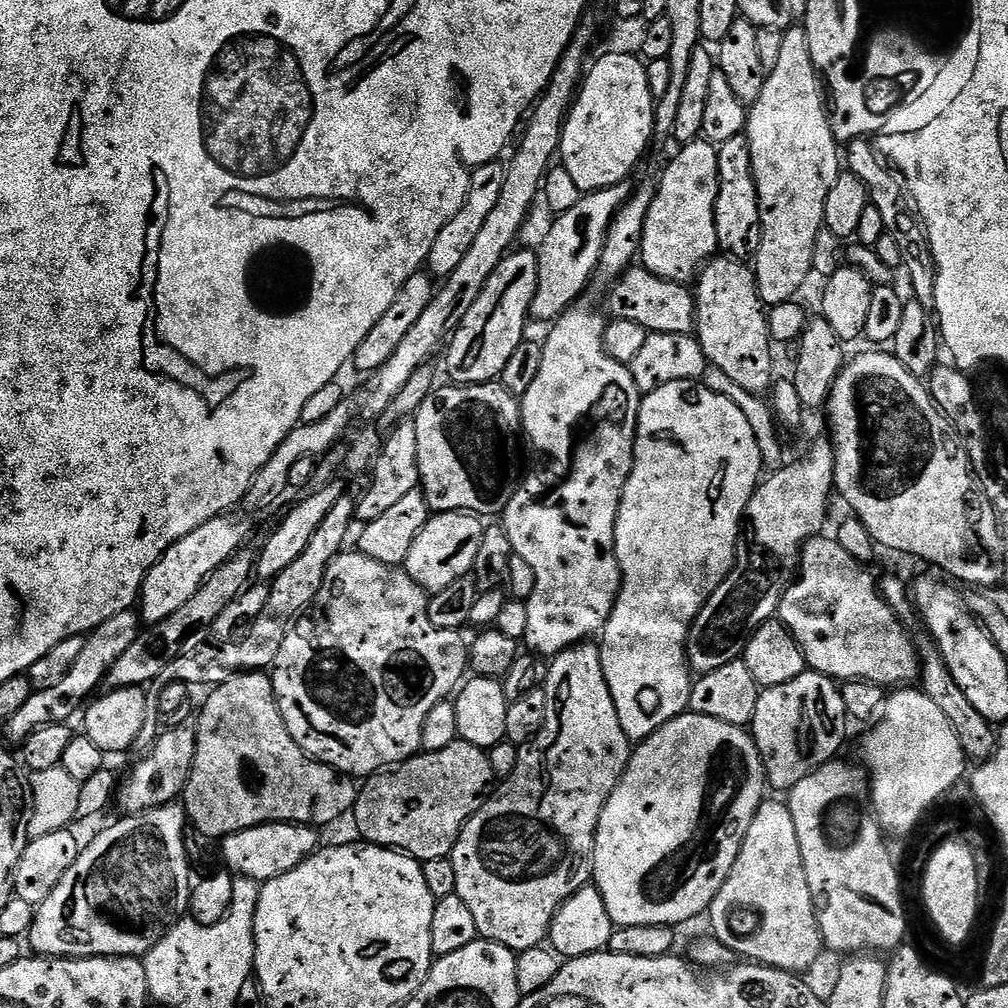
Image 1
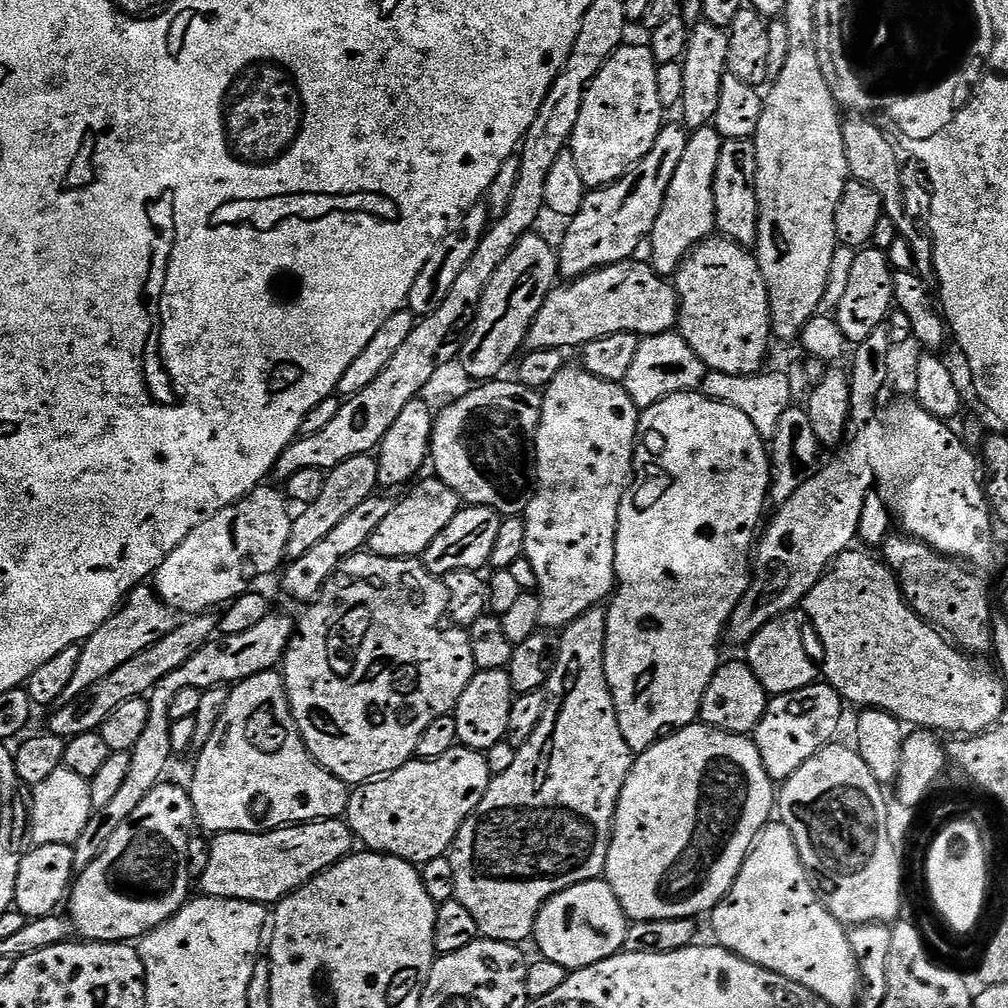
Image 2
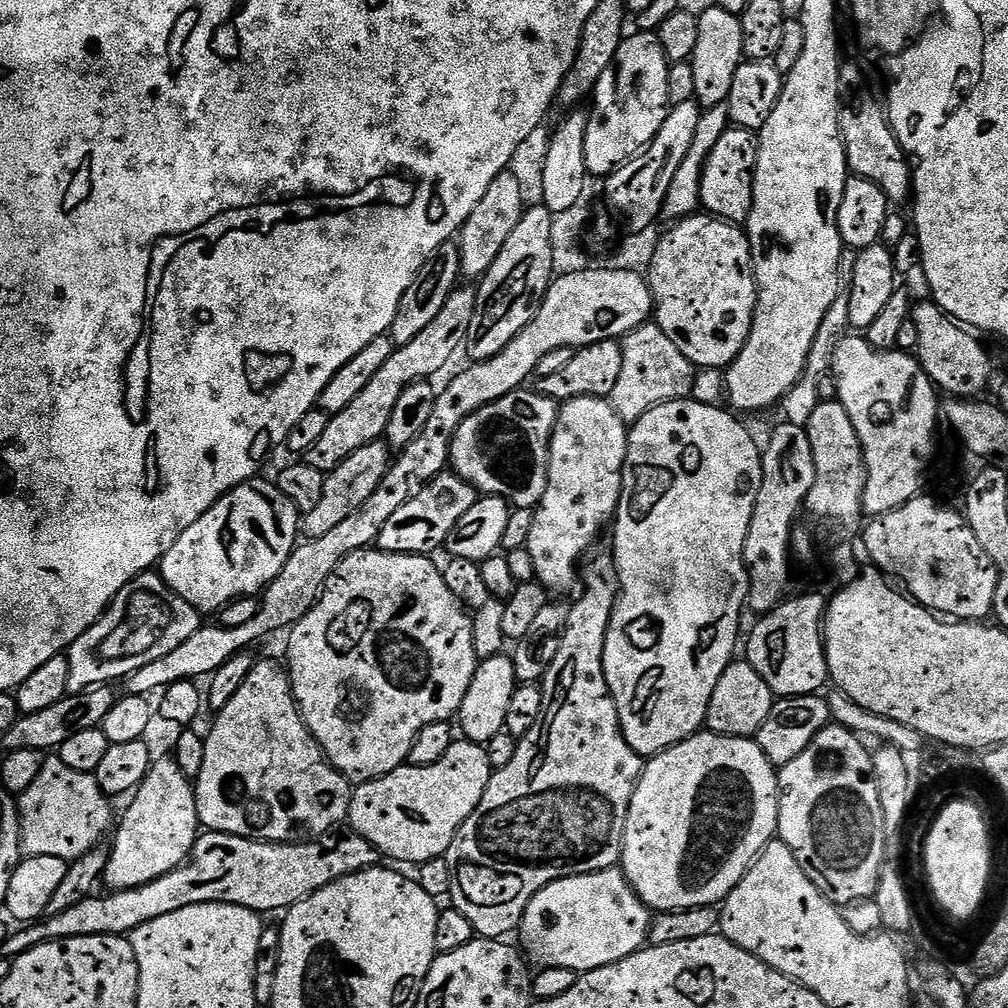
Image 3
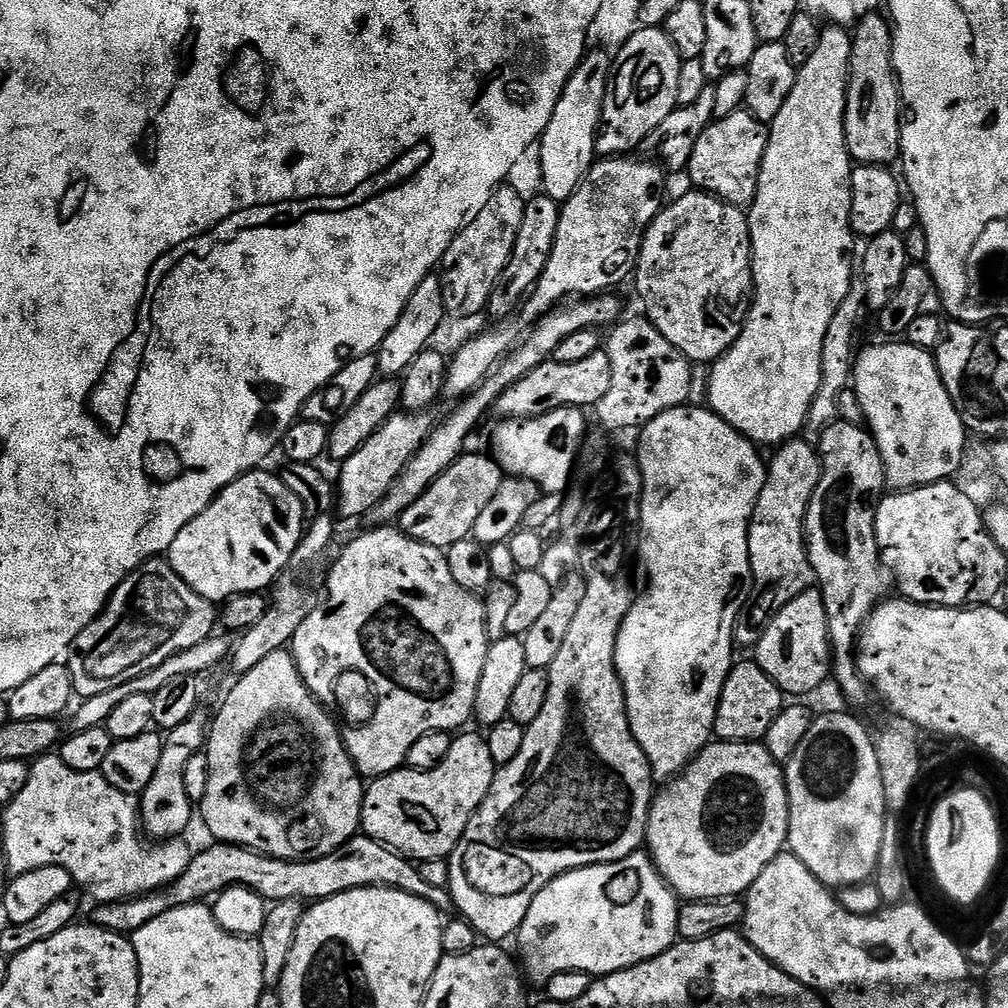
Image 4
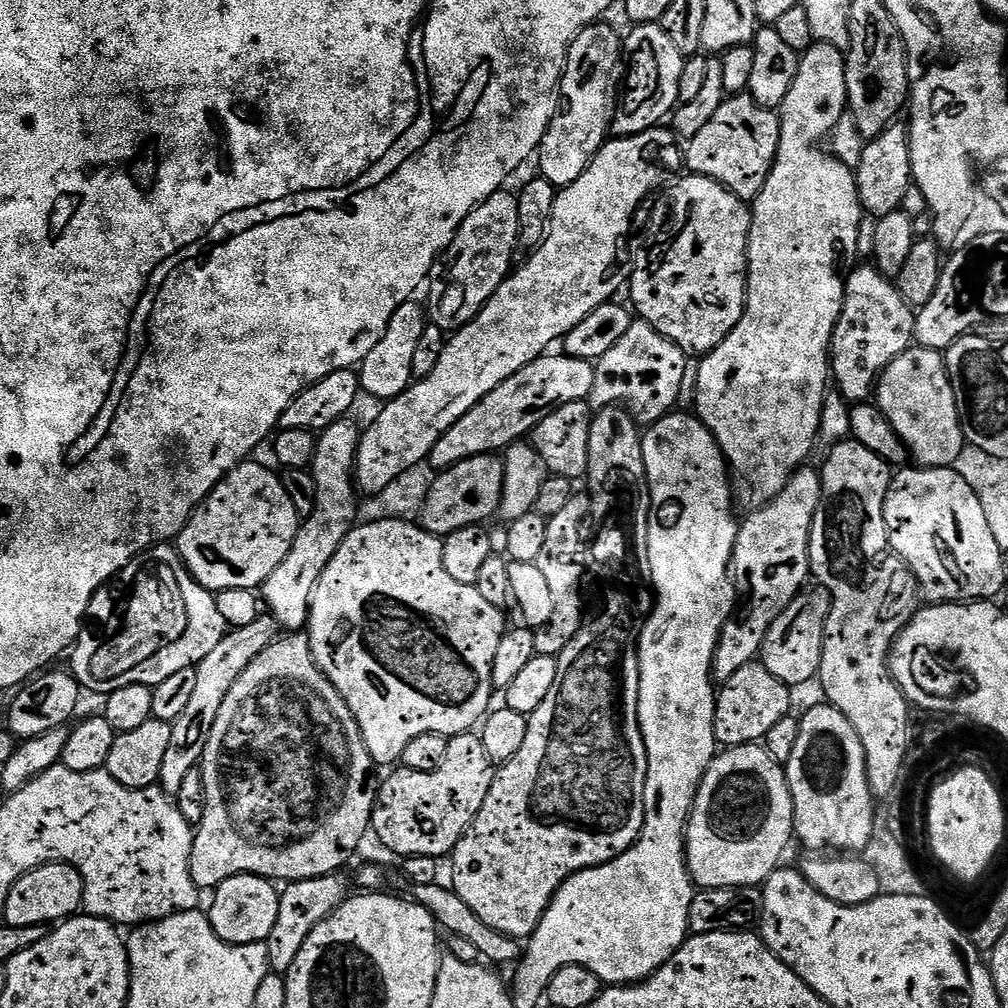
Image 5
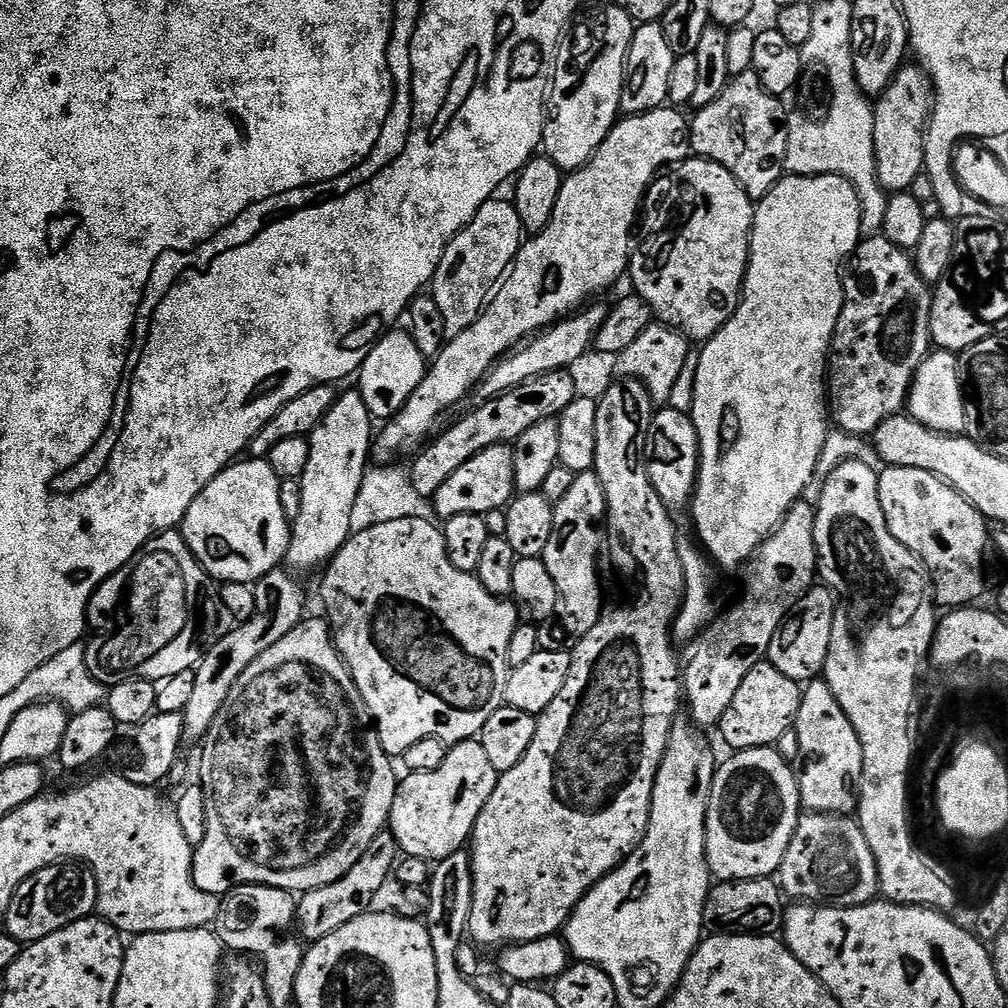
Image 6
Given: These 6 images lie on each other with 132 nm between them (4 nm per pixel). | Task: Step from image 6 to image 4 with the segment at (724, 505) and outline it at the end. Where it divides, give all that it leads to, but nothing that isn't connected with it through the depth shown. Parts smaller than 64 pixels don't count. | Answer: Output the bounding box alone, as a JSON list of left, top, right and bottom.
[707,26,854,446]

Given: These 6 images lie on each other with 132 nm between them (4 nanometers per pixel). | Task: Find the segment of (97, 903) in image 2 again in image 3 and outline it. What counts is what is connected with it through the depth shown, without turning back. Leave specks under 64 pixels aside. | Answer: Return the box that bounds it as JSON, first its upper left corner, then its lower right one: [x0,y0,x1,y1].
[103,759,201,890]

